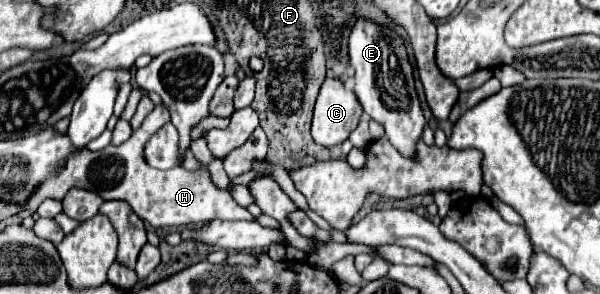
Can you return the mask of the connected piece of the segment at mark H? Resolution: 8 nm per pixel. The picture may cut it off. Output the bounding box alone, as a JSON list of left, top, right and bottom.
[26,104,254,228]

